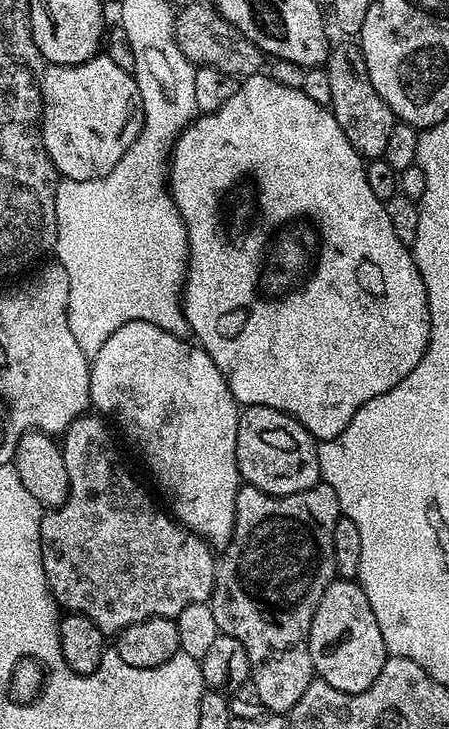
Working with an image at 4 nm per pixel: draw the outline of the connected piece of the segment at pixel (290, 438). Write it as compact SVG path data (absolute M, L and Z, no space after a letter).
M247 405L238 418L236 469L245 484L271 496L289 496L321 483L318 441L290 414L270 406Z

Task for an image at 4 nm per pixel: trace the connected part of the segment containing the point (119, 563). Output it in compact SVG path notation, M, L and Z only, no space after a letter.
M85 414L79 416L74 422L70 422L70 426L62 433L60 449L62 450L62 458L66 462L66 478L70 478L70 490L66 502L61 508L53 508L44 513L40 523L40 561L46 570L46 578L52 591L52 597L55 598L61 609L77 612L86 618L90 618L90 622L94 622L94 626L98 626L98 630L102 630L105 634L118 634L126 626L132 626L134 622L149 620L152 616L174 618L178 614L182 614L182 610L186 610L186 606L211 601L212 587L216 584L218 560L213 549L209 548L201 537L195 536L183 524L173 519L165 509L164 513L148 497L147 490L132 477L131 470L124 465L124 460L120 457L120 452L116 449L116 444L112 441L107 426L109 427L99 415Z

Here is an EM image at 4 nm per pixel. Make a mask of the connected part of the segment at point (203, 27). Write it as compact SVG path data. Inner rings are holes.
M208 2L188 4L176 12L174 38L178 42L178 50L186 54L190 63L201 68L222 70L222 74L247 78L257 75L266 64L265 53L258 46L254 46L254 42L250 42L250 38L246 38L242 30L226 22L226 18L222 18L222 14Z

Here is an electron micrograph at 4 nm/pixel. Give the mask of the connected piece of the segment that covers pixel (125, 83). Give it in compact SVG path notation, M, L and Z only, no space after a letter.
M97 54L81 64L53 64L45 67L40 77L40 93L42 94L42 106L44 107L44 113L40 115L40 136L44 139L46 154L54 162L57 173L65 180L102 178L107 172L114 170L114 166L120 161L122 154L126 154L126 150L130 150L130 146L138 138L138 134L142 130L144 111L142 110L142 98L138 94L136 77L133 73L122 70L122 66L117 66L107 54Z

